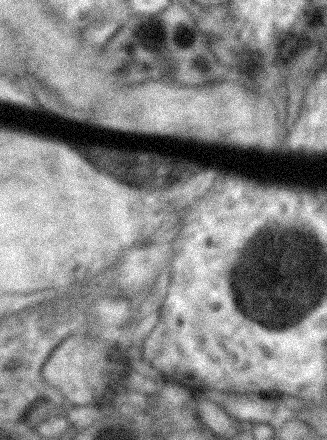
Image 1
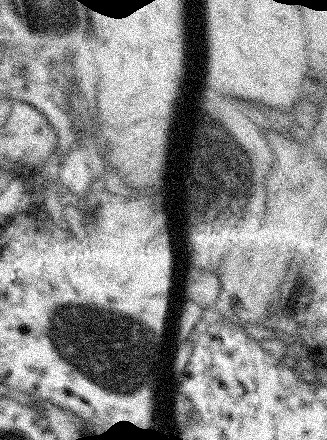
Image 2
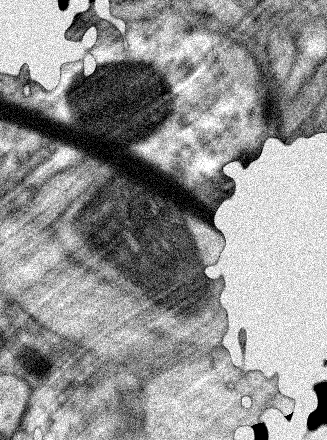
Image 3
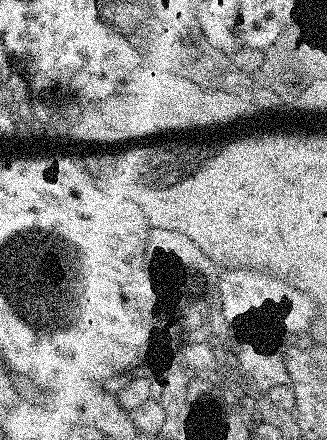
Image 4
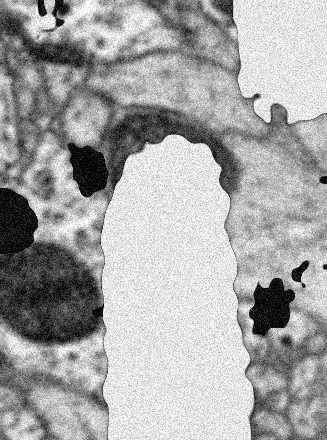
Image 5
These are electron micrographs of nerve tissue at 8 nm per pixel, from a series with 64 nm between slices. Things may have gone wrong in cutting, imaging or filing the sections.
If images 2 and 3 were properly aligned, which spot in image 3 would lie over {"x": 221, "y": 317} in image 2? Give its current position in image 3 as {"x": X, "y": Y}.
{"x": 23, "y": 183}

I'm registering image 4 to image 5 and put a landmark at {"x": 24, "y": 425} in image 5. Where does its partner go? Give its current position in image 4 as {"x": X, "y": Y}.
{"x": 19, "y": 419}

